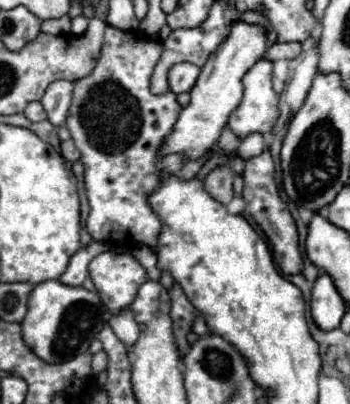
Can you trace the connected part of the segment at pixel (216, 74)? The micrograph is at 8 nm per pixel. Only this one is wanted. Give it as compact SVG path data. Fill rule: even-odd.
M235 21L231 25L229 37L217 47L215 53L209 55L209 61L205 67L201 67L201 75L191 89L191 101L187 107L183 107L171 135L167 137L165 145L161 147L161 153L187 153L187 157L197 159L205 151L213 149L217 143L221 129L227 125L229 115L233 109L241 103L243 97L243 75L253 67L253 63L265 55L267 49L267 33L263 25L249 25L245 21Z

